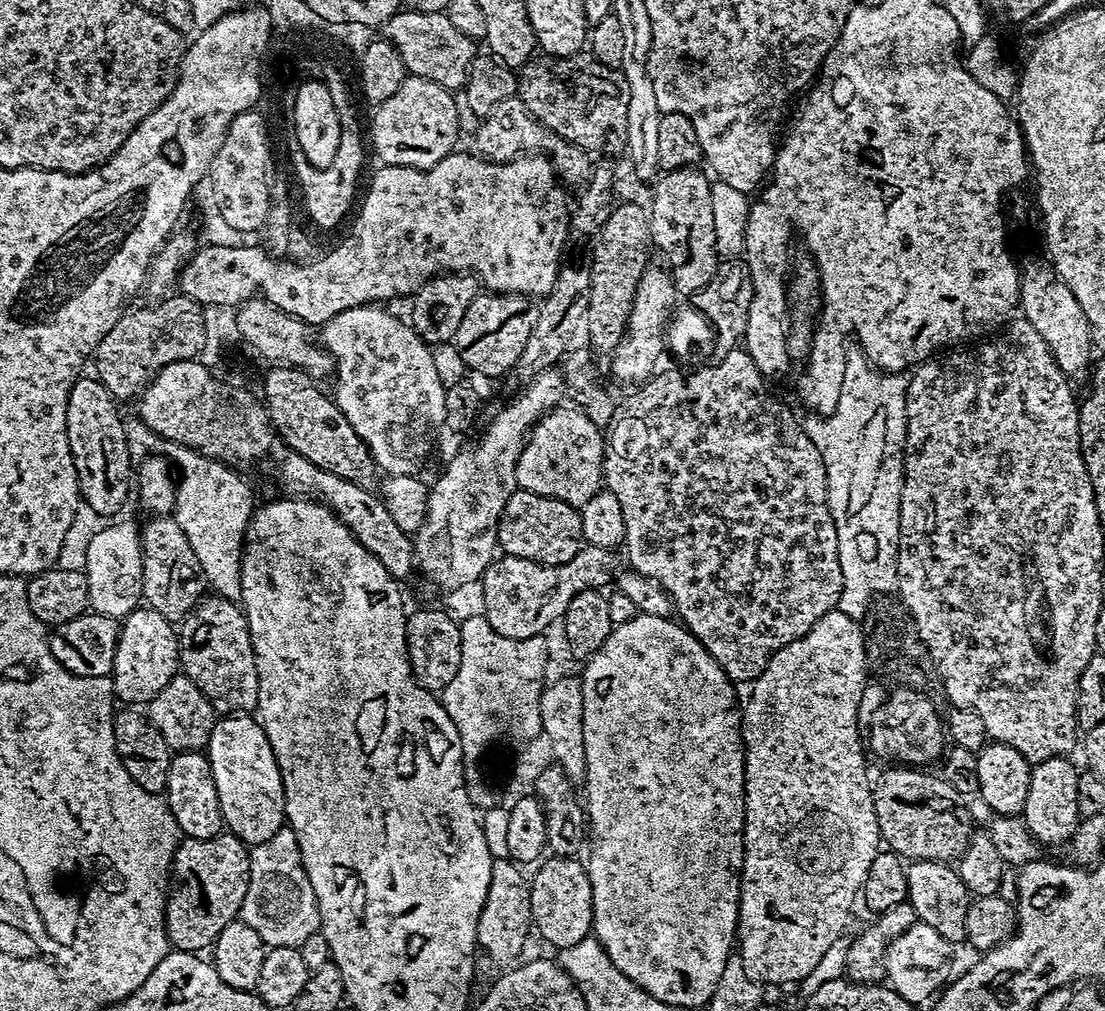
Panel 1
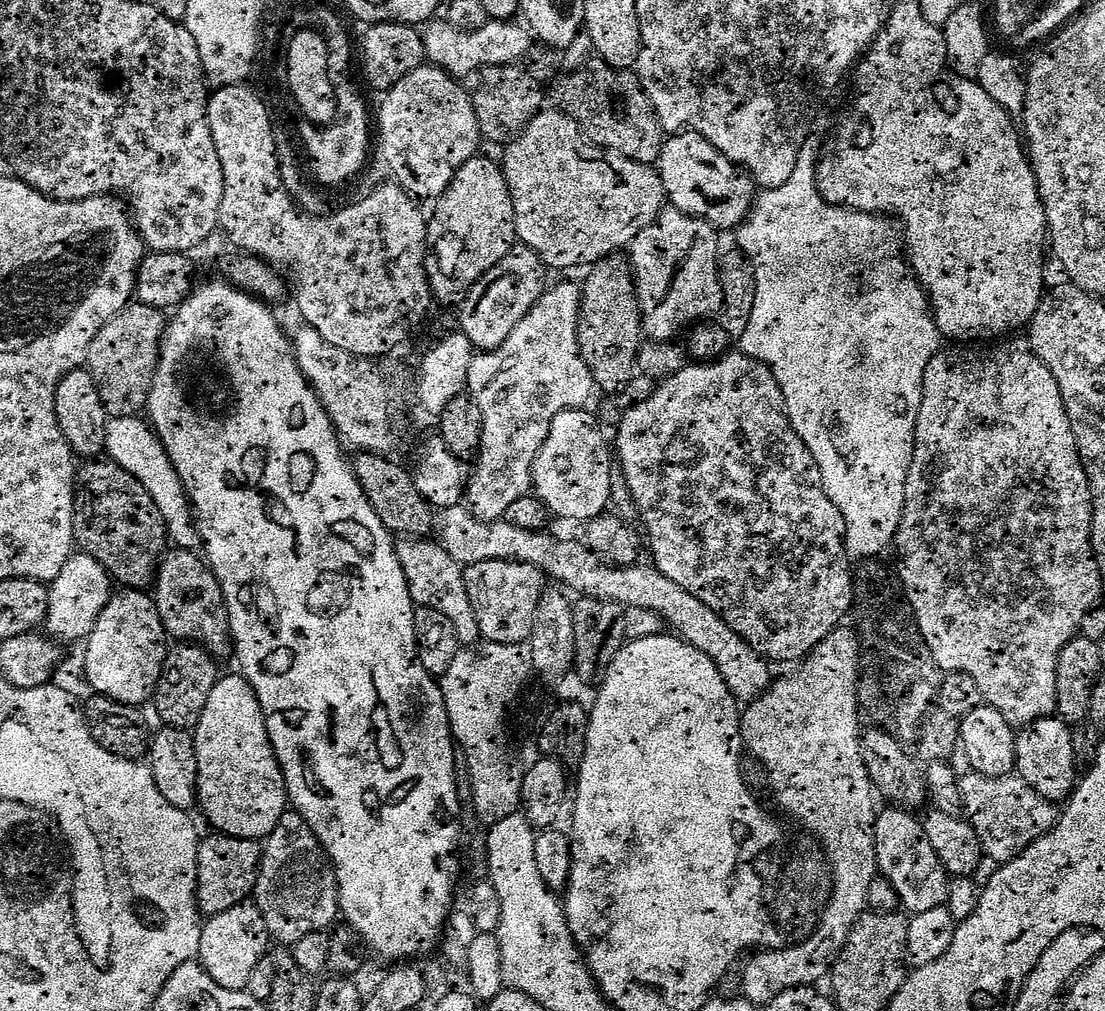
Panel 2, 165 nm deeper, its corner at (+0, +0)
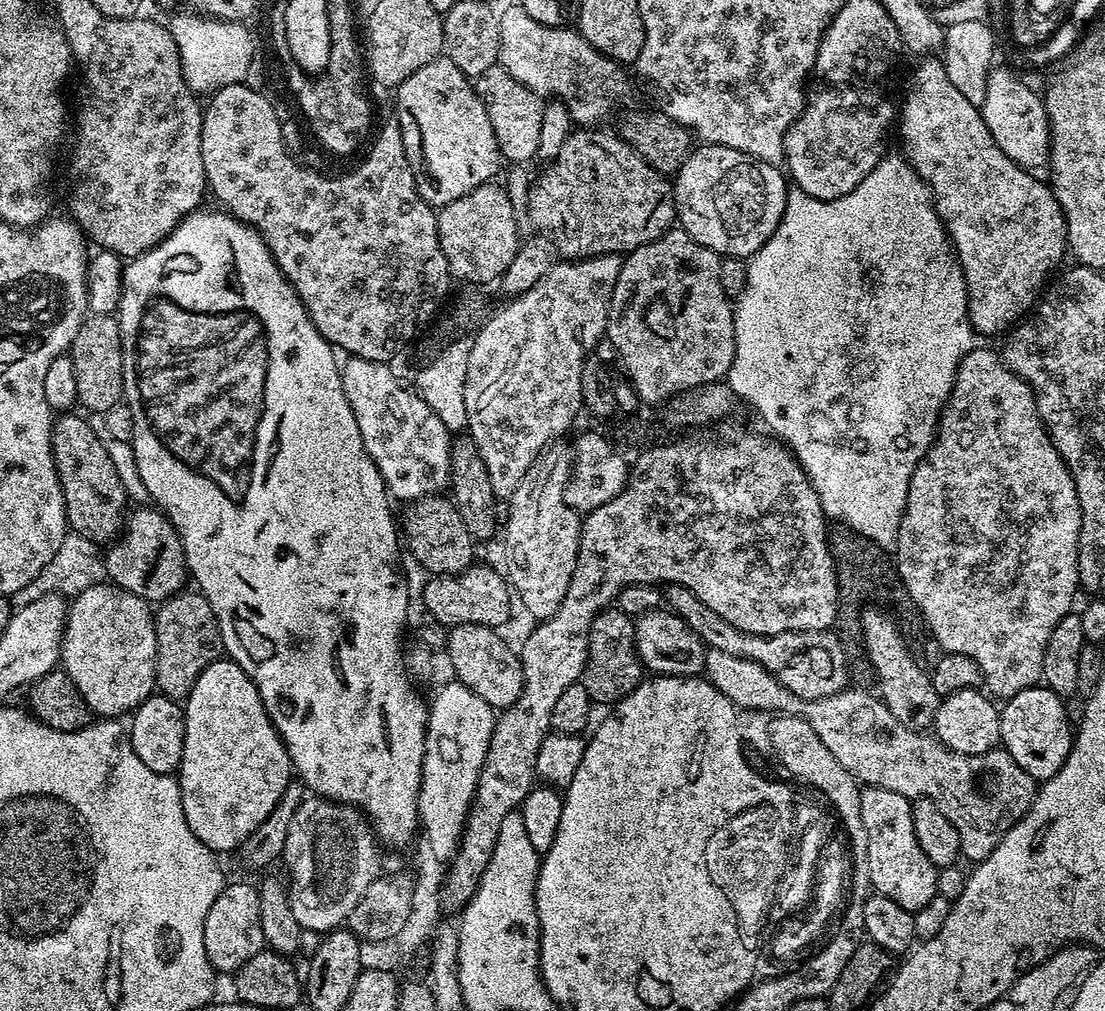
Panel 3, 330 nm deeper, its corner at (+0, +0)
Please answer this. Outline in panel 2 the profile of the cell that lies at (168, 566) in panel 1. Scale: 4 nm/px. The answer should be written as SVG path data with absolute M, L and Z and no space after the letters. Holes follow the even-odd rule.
M88 458L79 465L76 474L76 509L72 519L72 535L83 551L94 557L104 567L117 585L128 590L144 590L156 579L158 565L166 551L170 529L164 514L158 510L150 490L111 458Z

